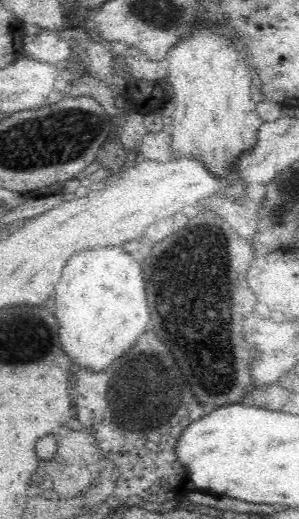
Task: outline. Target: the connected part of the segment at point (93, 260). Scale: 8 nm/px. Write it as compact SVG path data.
M94 247L72 254L63 270L54 294L56 318L60 322L60 342L70 358L74 358L82 366L88 366L88 370L100 372L104 366L112 364L116 356L132 348L150 322L142 264L126 254L122 248Z

